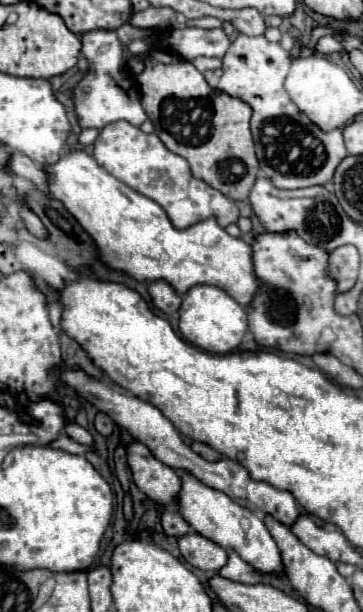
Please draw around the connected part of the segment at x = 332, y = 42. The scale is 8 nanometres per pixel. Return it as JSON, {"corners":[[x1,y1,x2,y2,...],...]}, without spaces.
{"corners":[[323,36,323,38,319,38,315,50,319,54,331,54,331,52,343,52,343,46,333,36]]}

